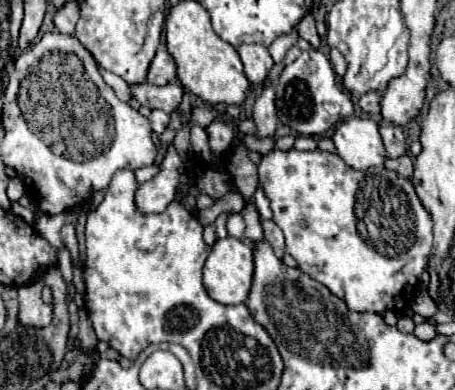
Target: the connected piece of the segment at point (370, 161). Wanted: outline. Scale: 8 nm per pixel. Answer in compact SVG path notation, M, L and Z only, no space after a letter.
M350 117L342 121L336 127L332 141L336 145L336 153L354 169L364 171L386 161L378 123L368 117Z

